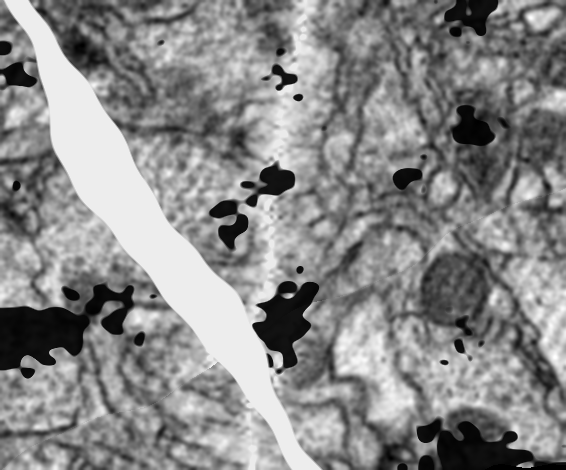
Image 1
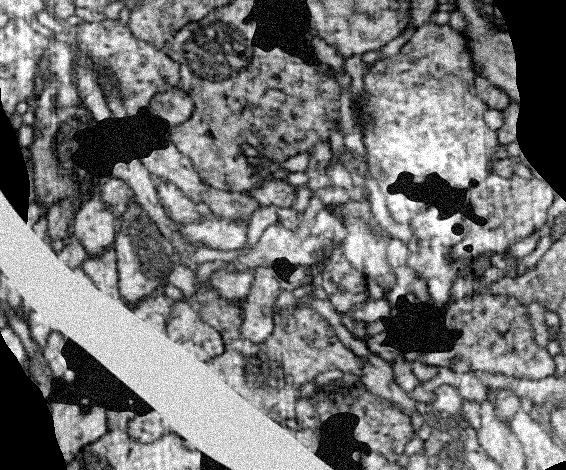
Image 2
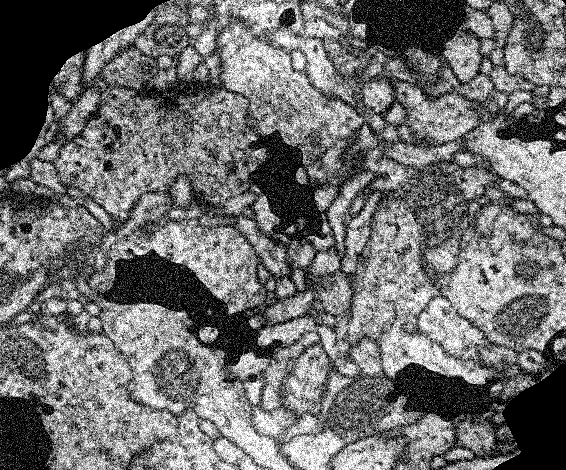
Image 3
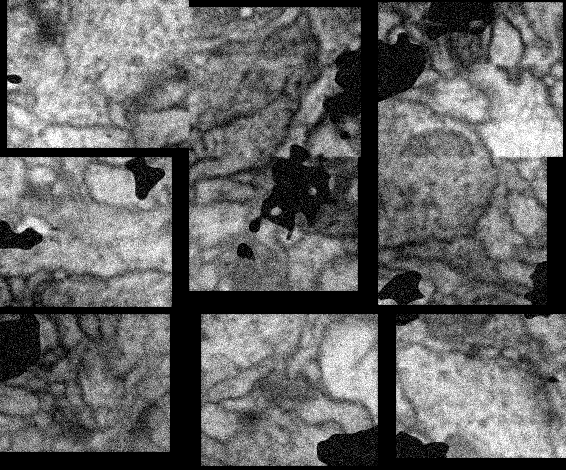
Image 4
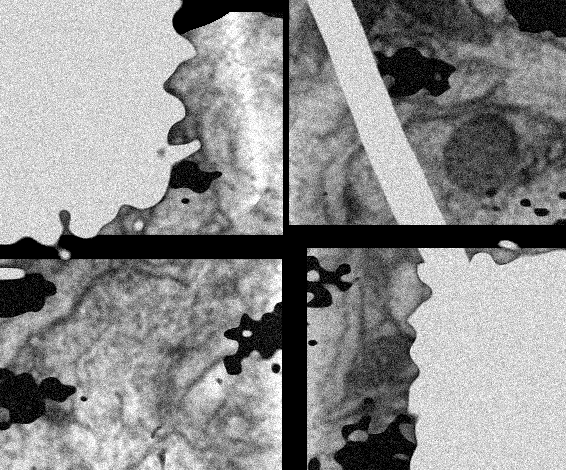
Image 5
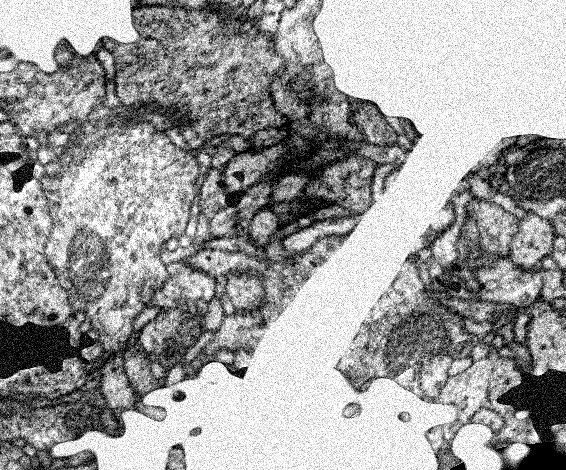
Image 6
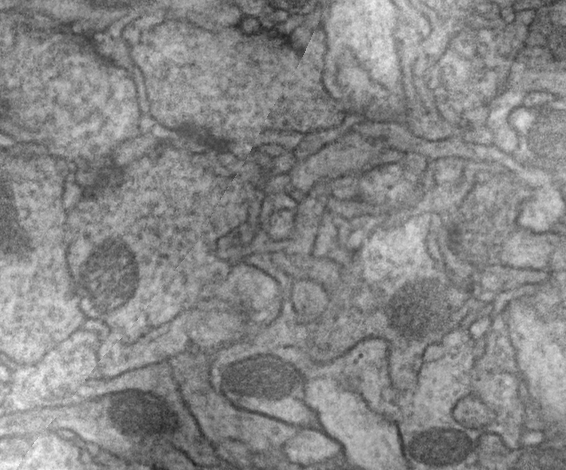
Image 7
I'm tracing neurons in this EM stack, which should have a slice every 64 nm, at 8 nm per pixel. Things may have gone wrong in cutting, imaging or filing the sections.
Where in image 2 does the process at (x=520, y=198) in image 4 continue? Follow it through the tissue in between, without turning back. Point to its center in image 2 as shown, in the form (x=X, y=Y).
(x=95, y=227)

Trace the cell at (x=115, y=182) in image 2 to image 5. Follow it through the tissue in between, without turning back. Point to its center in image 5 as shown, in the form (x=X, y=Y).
(x=237, y=427)

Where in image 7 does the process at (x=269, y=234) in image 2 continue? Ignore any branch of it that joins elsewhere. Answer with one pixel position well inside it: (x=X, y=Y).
(x=309, y=215)

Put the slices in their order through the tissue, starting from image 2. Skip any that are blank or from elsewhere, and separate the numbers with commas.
2, 7, 6, 3, 1, 5, 4

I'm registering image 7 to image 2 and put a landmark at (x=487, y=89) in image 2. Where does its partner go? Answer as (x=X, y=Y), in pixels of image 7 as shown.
(x=219, y=22)

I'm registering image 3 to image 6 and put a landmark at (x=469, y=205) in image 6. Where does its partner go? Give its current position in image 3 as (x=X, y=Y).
(x=394, y=64)

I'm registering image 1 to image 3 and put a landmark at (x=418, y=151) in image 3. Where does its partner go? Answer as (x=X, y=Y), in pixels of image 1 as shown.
(x=474, y=238)

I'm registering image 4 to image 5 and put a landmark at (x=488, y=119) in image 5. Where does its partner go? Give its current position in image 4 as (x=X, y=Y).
(x=463, y=141)

